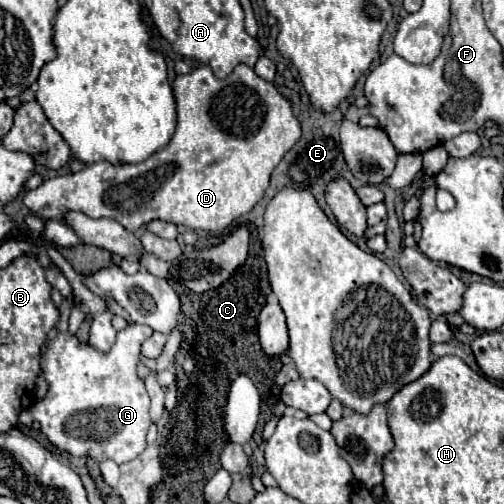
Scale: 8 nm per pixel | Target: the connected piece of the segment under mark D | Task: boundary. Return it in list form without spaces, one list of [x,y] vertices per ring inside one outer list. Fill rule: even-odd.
[[[201,65],[187,75],[177,75],[173,81],[173,95],[177,101],[177,129],[161,151],[155,151],[149,159],[135,165],[111,165],[99,161],[87,165],[79,173],[47,179],[37,189],[23,195],[25,207],[41,219],[57,221],[65,221],[71,211],[85,213],[93,219],[107,217],[119,221],[133,233],[153,219],[183,225],[187,229],[223,231],[233,219],[249,213],[263,197],[271,171],[301,137],[301,121],[293,115],[291,103],[273,83],[263,81],[247,65],[237,65],[225,79],[217,79],[209,65]]]

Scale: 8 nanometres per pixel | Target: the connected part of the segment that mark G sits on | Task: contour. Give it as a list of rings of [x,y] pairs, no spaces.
[[[129,325],[117,333],[117,341],[107,355],[79,343],[75,335],[59,333],[41,359],[49,391],[33,409],[20,413],[18,426],[31,427],[32,421],[39,421],[47,439],[75,457],[87,455],[97,461],[113,459],[117,463],[133,461],[147,447],[145,435],[151,423],[149,395],[137,377],[139,347],[151,333],[147,325]]]

